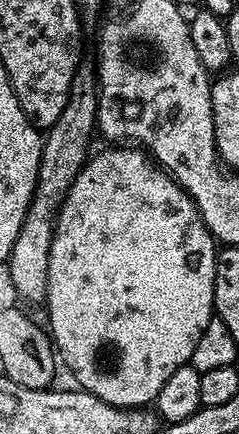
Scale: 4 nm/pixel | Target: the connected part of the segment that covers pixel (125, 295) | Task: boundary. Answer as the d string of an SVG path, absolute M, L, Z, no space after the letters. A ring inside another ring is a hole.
M110 145L107 151L99 155L91 154L86 166L72 181L72 189L68 189L68 197L58 211L58 224L54 227L54 240L48 261L48 281L46 282L46 298L44 307L50 310L49 334L57 354L66 358L72 374L78 378L77 386L83 391L90 391L105 403L123 409L142 409L157 400L160 389L164 389L164 381L176 373L176 369L187 366L192 357L192 349L196 349L196 341L200 341L200 333L204 333L204 325L215 314L214 310L214 265L216 262L216 241L210 235L202 214L196 209L192 197L170 174L157 166L145 150L134 145Z

